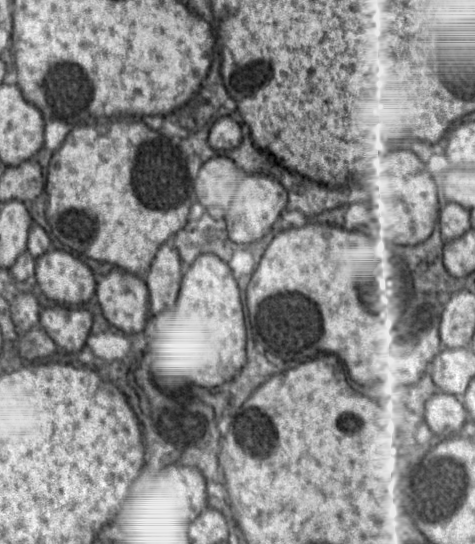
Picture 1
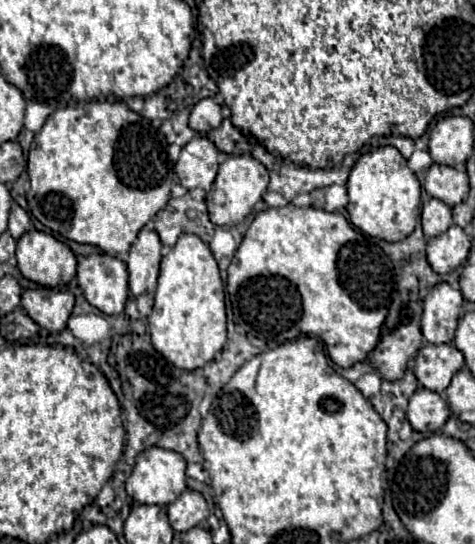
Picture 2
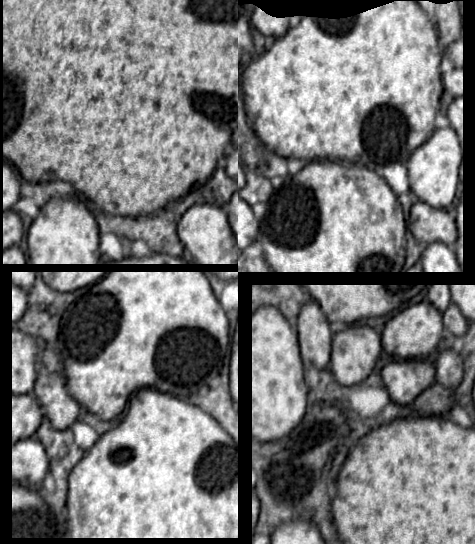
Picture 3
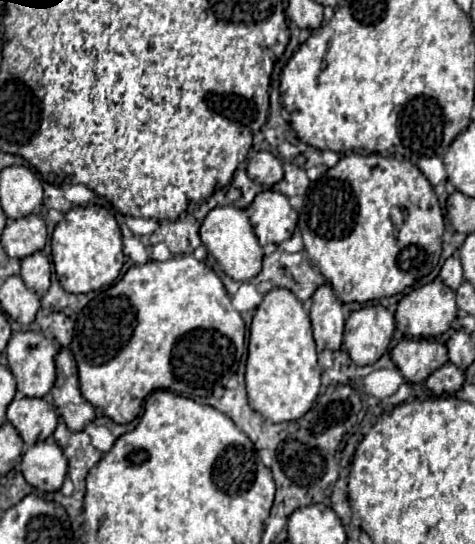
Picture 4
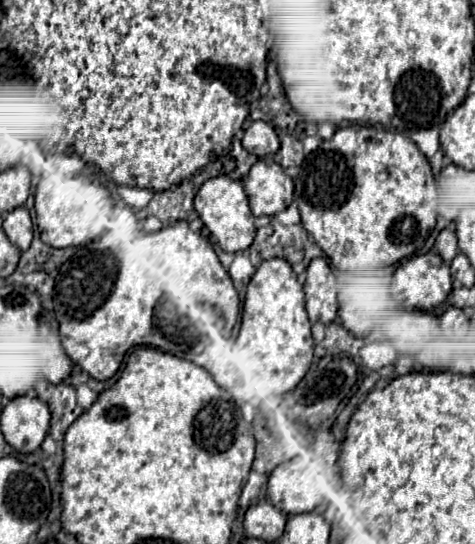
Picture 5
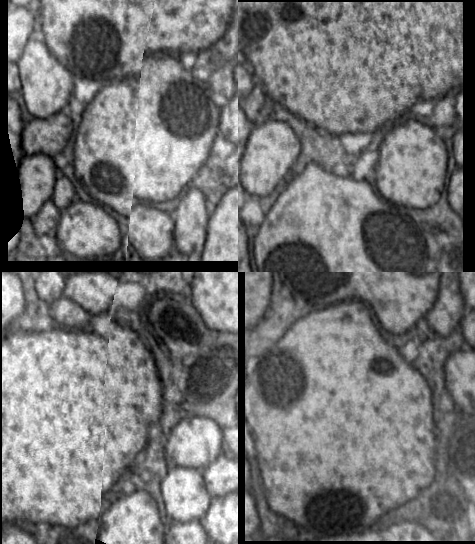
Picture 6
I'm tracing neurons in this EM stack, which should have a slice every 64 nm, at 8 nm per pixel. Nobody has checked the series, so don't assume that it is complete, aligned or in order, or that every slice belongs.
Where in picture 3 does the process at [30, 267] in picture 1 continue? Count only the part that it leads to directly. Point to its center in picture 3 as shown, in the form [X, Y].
[453, 321]

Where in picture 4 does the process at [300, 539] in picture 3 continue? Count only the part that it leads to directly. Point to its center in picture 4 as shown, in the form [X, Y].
[314, 531]

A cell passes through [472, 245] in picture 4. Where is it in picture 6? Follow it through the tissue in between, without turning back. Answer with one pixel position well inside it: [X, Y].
[35, 186]

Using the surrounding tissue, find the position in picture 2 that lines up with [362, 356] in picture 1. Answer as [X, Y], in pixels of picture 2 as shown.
[342, 337]

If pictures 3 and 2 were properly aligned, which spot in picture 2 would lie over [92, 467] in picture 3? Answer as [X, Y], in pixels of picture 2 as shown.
[362, 417]

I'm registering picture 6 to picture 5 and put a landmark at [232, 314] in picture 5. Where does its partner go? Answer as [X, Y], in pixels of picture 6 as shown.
[259, 256]

